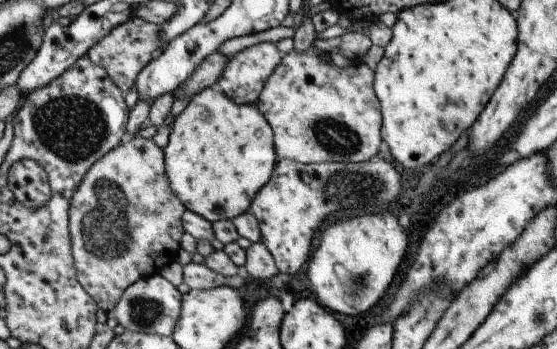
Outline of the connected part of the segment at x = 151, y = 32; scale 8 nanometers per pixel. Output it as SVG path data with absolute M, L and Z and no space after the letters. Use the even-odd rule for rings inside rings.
M133 16L125 23L115 26L105 37L93 44L87 50L87 59L101 66L125 95L134 86L135 78L138 77L143 66L163 51L160 44L160 29L161 26L147 23L144 19Z

